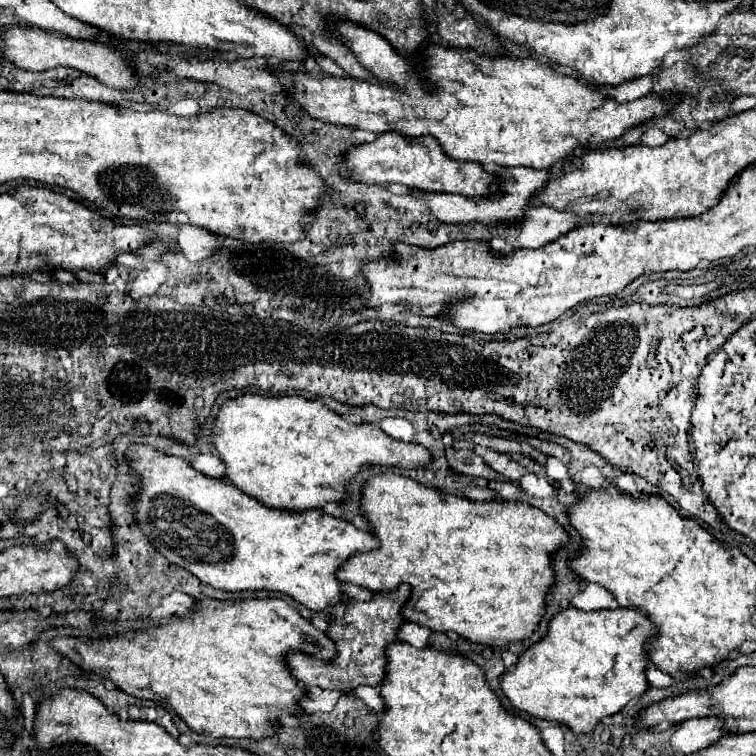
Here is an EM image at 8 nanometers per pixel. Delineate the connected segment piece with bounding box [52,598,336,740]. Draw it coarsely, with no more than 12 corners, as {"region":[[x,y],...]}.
{"region":[[280,598],[52,646],[198,734],[302,712],[288,652],[334,642]]}

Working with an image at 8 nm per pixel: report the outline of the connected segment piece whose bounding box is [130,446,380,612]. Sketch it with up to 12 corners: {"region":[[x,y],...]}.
{"region":[[130,446],[140,530],[224,592],[342,602],[380,546],[324,510],[266,508]]}

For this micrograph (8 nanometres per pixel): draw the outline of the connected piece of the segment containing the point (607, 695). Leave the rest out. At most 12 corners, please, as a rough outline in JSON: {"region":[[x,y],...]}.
{"region":[[560,610],[502,674],[514,708],[588,734],[648,690],[656,626]]}

